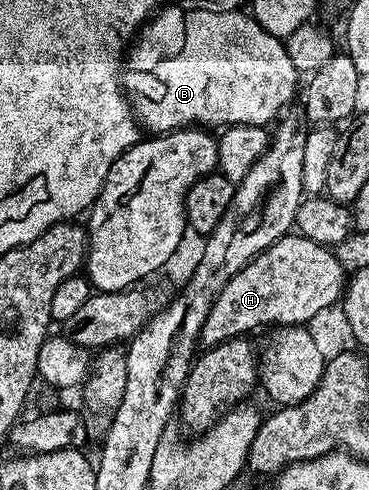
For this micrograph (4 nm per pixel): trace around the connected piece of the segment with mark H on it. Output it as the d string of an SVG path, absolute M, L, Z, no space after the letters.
M298 234L283 236L267 247L222 288L206 315L199 334L200 345L204 349L215 348L261 326L303 326L320 310L338 303L345 291L347 270L332 252L330 247Z

